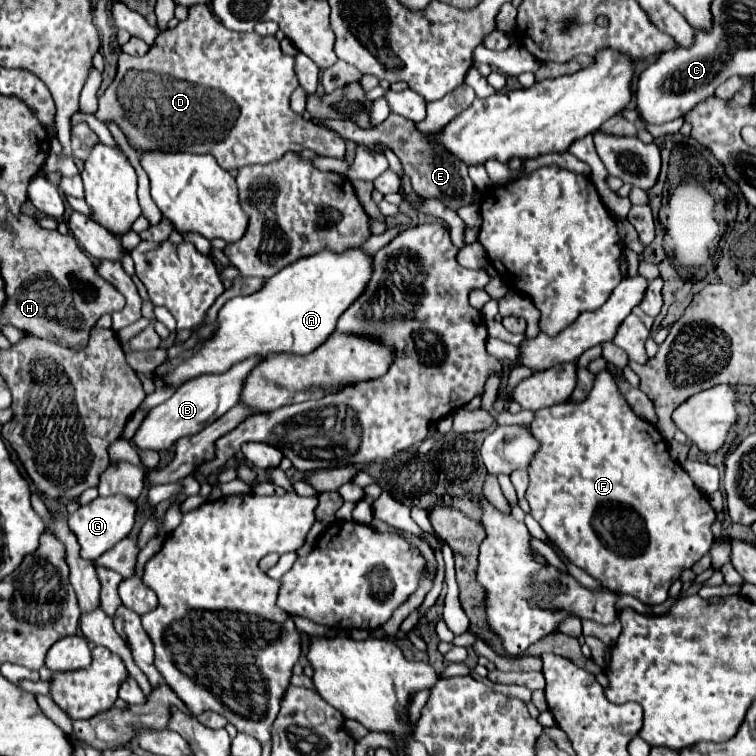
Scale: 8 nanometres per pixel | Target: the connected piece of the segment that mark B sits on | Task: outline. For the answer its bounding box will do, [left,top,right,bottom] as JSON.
[131,357,261,451]

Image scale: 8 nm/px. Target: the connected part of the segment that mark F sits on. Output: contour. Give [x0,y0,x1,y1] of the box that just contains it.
[525,371,715,605]

